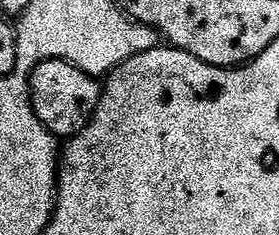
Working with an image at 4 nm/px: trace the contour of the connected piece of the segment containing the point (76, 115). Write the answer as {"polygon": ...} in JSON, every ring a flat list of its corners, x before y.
{"polygon":[[50,59,38,63,27,80,30,101,37,120,60,140,67,140,86,128,102,93,102,86,97,77,88,75,86,71,66,60]]}

